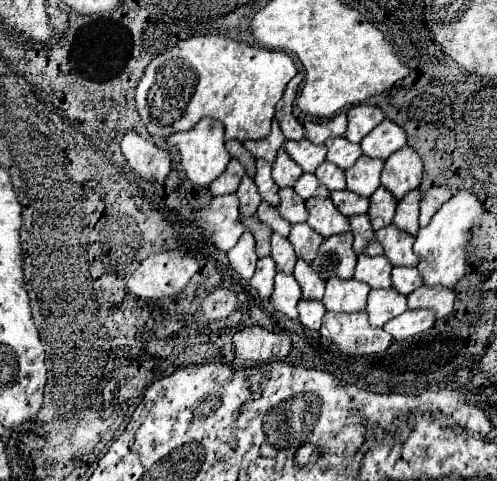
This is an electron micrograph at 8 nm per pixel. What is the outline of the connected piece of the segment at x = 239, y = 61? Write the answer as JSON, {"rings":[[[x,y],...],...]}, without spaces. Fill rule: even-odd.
{"rings":[[[194,35],[184,41],[178,41],[170,51],[164,51],[162,55],[154,57],[152,63],[148,63],[136,87],[136,107],[150,137],[156,139],[166,139],[174,131],[186,131],[204,117],[222,121],[226,127],[226,139],[238,139],[238,141],[262,139],[270,131],[276,103],[284,95],[288,81],[296,73],[298,69],[294,59],[284,51],[250,47],[226,35]],[[184,83],[186,83],[186,97],[182,97],[182,101],[174,101],[174,91],[176,91],[174,87],[180,87],[178,91],[182,91]]]}

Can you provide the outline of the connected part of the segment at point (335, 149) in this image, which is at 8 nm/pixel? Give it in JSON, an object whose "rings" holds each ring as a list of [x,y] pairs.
{"rings":[[[330,137],[330,139],[326,139],[326,147],[328,147],[326,159],[332,161],[334,165],[338,165],[340,169],[352,167],[358,161],[358,157],[362,155],[360,145],[350,143],[346,137]]]}

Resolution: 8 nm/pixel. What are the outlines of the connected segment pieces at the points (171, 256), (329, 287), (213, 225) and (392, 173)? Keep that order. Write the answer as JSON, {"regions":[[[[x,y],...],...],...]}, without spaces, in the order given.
{"regions":[[[[162,251],[140,263],[128,281],[128,289],[146,301],[176,297],[196,271],[198,261],[190,253]]],[[[332,277],[326,281],[326,293],[322,303],[328,311],[336,313],[352,313],[366,309],[366,297],[370,287],[356,279],[340,279]]],[[[234,193],[214,197],[212,203],[196,213],[196,221],[190,227],[190,237],[206,237],[220,251],[230,251],[240,235],[244,225],[238,211],[238,197]]],[[[402,147],[386,159],[382,169],[382,185],[400,201],[408,191],[416,189],[422,179],[422,159],[412,147]]]]}

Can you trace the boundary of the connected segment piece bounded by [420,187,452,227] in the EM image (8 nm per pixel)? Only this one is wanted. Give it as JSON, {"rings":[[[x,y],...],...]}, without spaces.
{"rings":[[[432,187],[420,203],[420,227],[424,227],[426,223],[430,223],[432,215],[452,197],[452,193],[444,187]]]}

